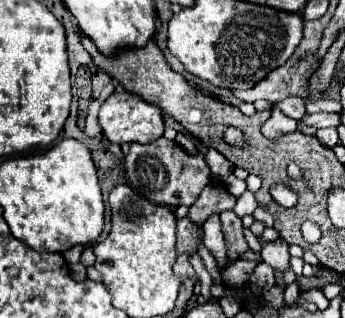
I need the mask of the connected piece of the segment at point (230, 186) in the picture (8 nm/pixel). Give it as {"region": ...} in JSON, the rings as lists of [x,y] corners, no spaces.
{"region":[[[230,174],[230,176],[224,180],[224,186],[226,186],[226,190],[228,190],[230,194],[234,194],[234,196],[240,196],[240,194],[246,190],[246,182],[240,180],[240,178],[236,178],[234,174]]]}

